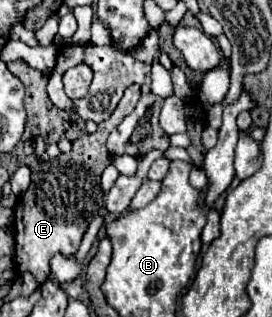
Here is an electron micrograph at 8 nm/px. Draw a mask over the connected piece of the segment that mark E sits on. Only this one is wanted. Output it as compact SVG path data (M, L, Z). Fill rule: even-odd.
M130 85L110 119L102 121L94 133L82 135L74 141L72 153L62 153L54 161L36 161L32 165L32 185L18 201L16 209L16 269L20 273L30 271L38 283L44 283L50 275L50 259L56 253L74 255L82 241L82 235L90 221L98 215L100 199L104 199L100 187L100 173L112 163L112 157L106 149L106 139L110 131L136 107L140 99L140 87ZM20 221L22 221L22 241L20 241Z

